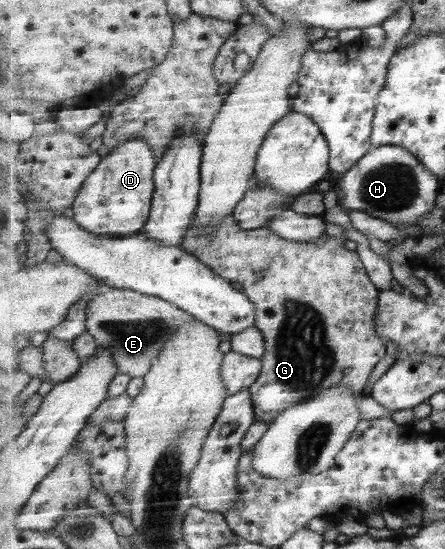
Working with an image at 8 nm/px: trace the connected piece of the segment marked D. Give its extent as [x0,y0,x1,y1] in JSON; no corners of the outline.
[72,138,158,238]

